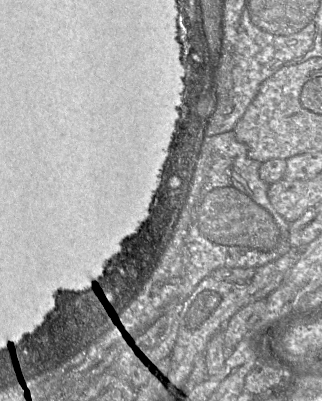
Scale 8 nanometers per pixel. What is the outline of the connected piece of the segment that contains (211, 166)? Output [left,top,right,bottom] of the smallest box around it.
[69,131,293,368]

